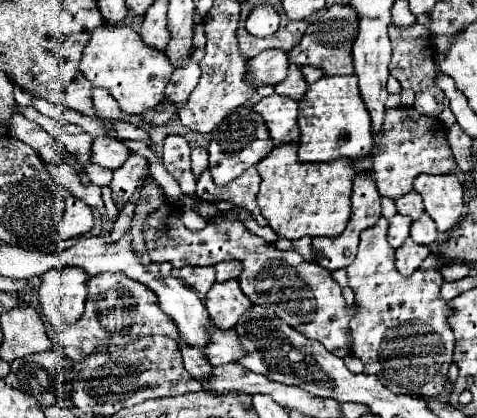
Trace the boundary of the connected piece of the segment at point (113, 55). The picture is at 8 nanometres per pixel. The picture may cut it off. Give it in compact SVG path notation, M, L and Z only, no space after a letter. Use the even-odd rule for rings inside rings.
M103 24L91 32L79 62L81 74L97 88L105 88L125 114L141 116L165 98L165 86L171 80L173 66L165 52L151 50L139 38L139 32L125 24Z

